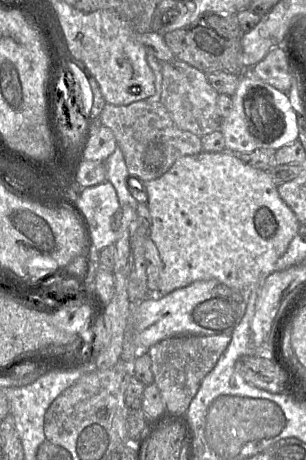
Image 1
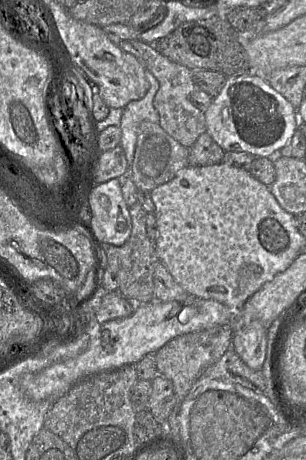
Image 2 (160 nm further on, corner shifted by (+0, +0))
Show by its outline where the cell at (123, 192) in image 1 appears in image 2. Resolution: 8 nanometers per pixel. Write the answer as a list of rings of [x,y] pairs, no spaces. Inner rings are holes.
[[[145,69],[145,76],[149,82],[149,89],[146,95],[140,100],[129,102],[123,108],[120,121],[121,140],[119,145],[122,147],[127,160],[127,171],[122,175],[124,177],[131,177],[133,157],[137,142],[137,128],[139,124],[143,121],[159,123],[159,115],[154,108],[153,100],[160,85],[153,74],[147,69]]]

